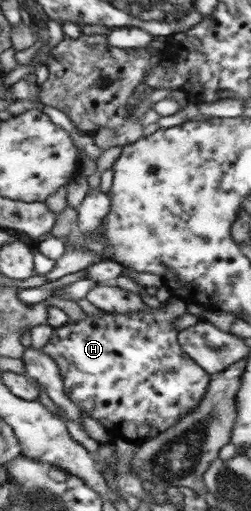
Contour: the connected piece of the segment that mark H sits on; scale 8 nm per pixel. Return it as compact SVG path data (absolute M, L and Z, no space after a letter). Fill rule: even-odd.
M171 299L162 309L139 312L141 316L109 313L89 316L78 322L69 320L53 331L49 342L42 348L59 363L65 377L66 393L82 410L96 419L116 437L124 436L142 444L159 438L177 426L185 417L198 409L207 396L211 374L186 351L180 342L180 331L175 320L187 314L184 300Z

